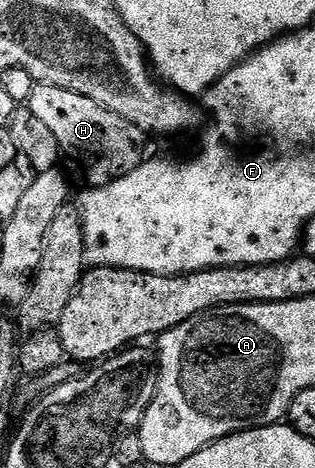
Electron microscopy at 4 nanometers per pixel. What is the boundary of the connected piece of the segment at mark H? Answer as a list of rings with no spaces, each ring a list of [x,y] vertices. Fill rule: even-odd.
[[[37,82],[26,106],[52,131],[54,138],[58,138],[61,153],[84,167],[85,185],[89,189],[104,187],[130,174],[146,159],[146,134],[141,128],[126,122],[126,118],[114,114],[106,106],[82,94],[74,94],[74,90]]]

